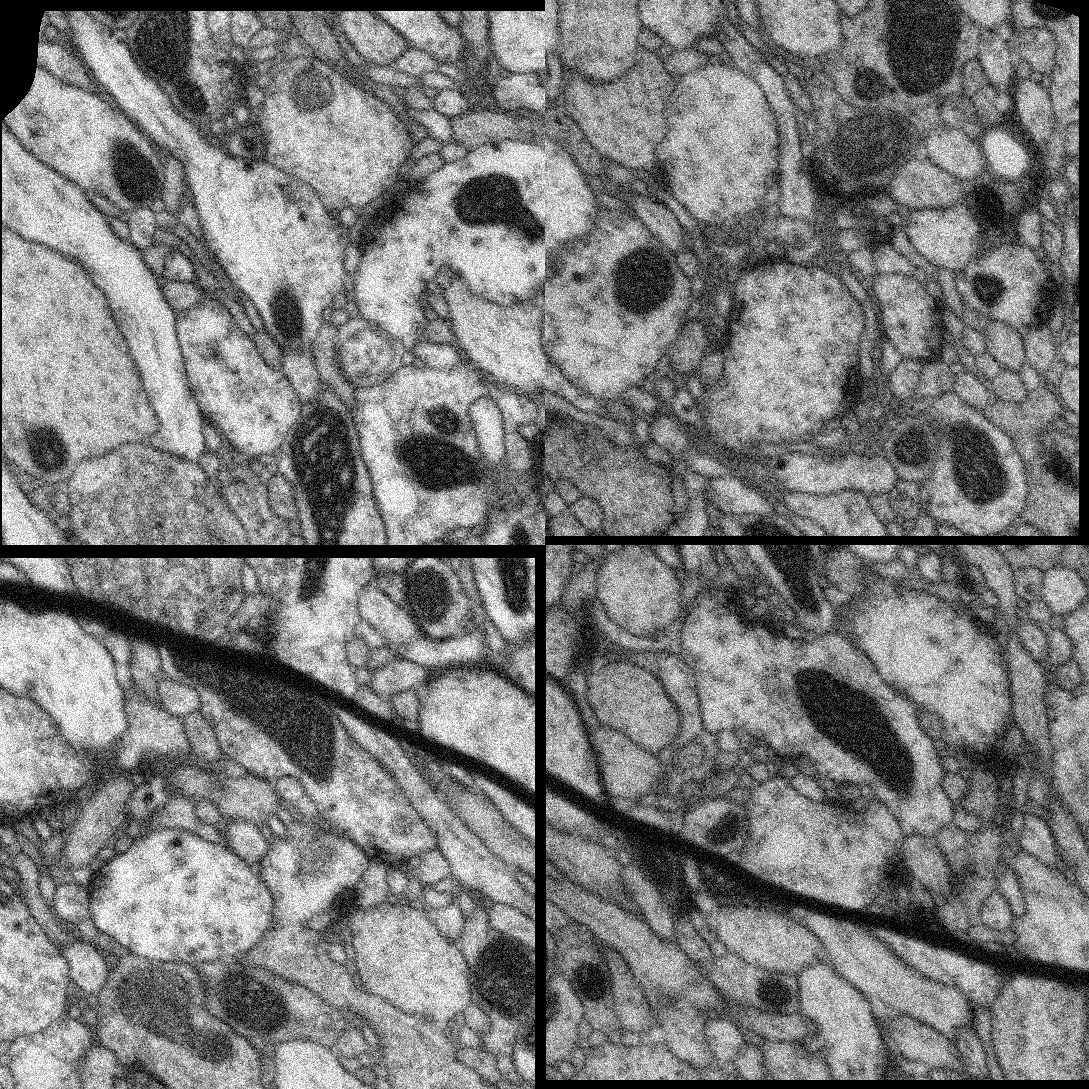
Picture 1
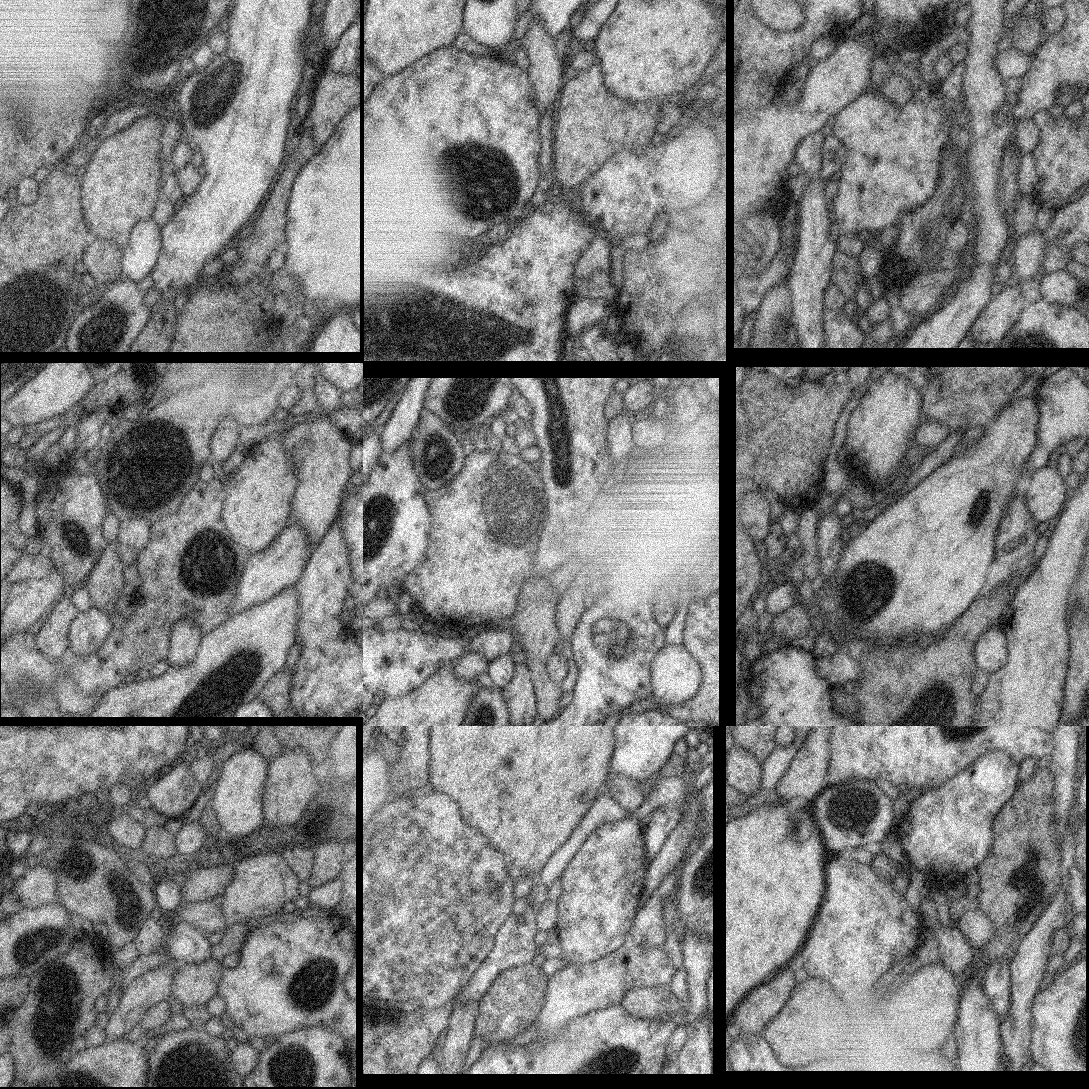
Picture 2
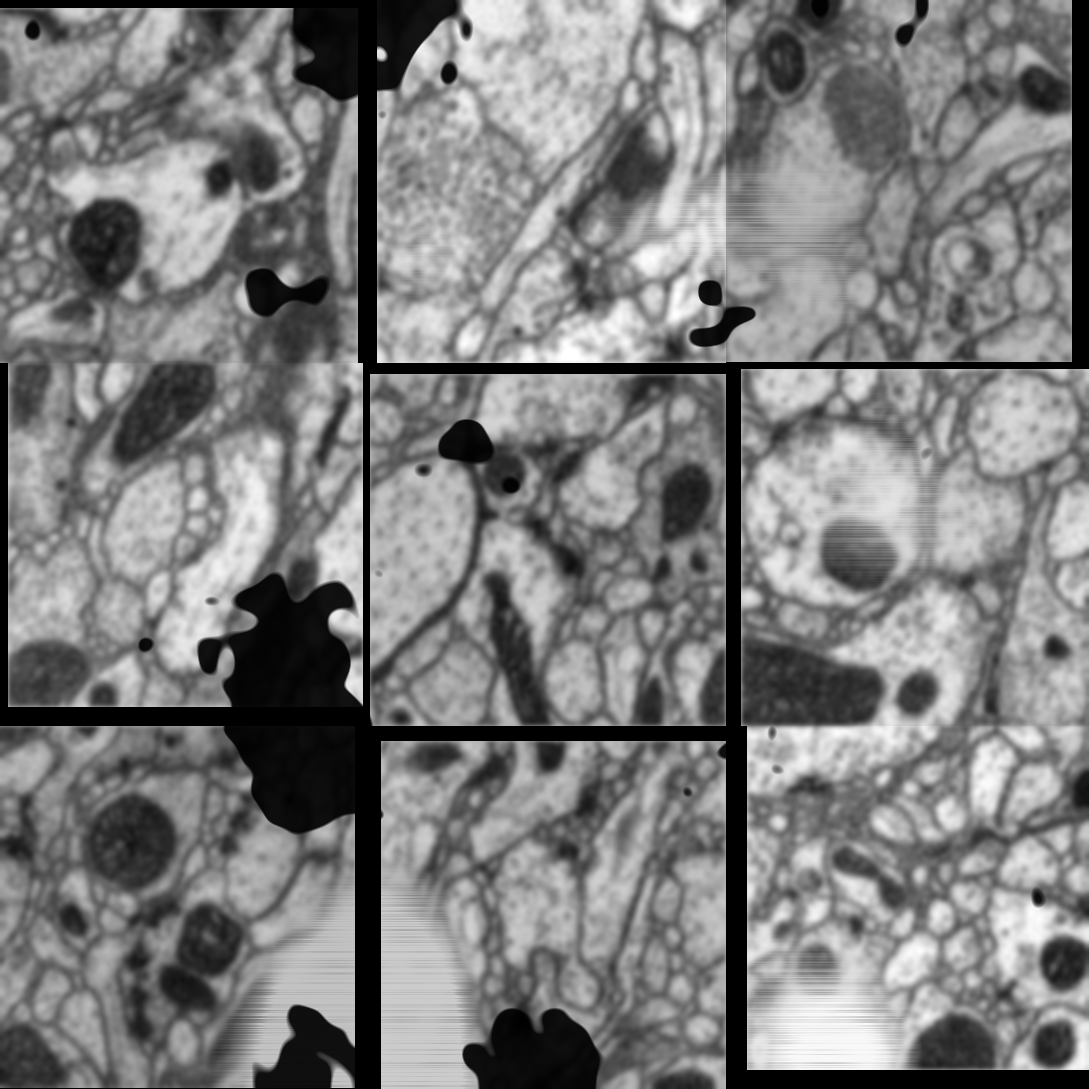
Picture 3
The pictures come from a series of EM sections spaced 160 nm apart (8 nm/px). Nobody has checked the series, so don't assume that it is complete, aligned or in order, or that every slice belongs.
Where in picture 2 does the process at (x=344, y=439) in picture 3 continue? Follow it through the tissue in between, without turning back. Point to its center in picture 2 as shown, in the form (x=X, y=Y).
(x=345, y=58)

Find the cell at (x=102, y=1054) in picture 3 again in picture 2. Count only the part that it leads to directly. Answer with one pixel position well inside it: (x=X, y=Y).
(x=91, y=627)

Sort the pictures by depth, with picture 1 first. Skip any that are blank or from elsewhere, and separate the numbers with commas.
1, 2, 3

